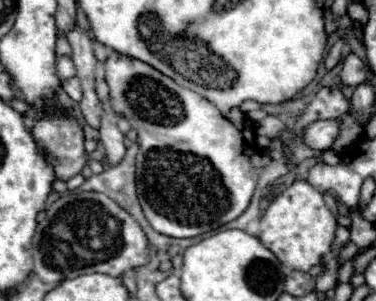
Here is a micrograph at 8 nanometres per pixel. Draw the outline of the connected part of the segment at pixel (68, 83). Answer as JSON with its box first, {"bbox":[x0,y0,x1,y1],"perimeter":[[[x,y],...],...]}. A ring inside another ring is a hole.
{"bbox":[61,78,81,102],"perimeter":[[[69,78],[69,80],[65,80],[61,88],[63,88],[75,102],[81,100],[81,84],[79,84],[77,78]]]}

